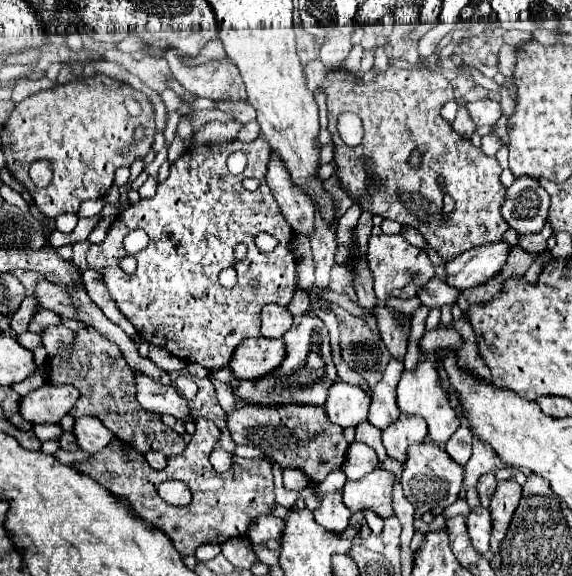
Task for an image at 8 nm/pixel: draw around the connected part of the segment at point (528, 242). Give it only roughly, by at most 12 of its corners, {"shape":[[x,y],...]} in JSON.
{"shape":[[546,221],[540,233],[524,235],[518,241],[526,251],[544,251],[552,227]]}

